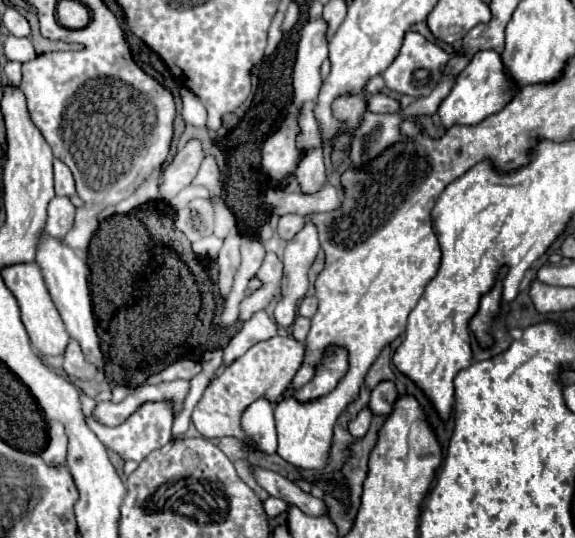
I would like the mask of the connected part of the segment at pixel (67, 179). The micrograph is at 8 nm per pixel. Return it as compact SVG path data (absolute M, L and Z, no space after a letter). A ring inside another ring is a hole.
M54 160L54 184L56 184L54 186L56 196L72 196L72 194L76 194L72 172L62 160Z

